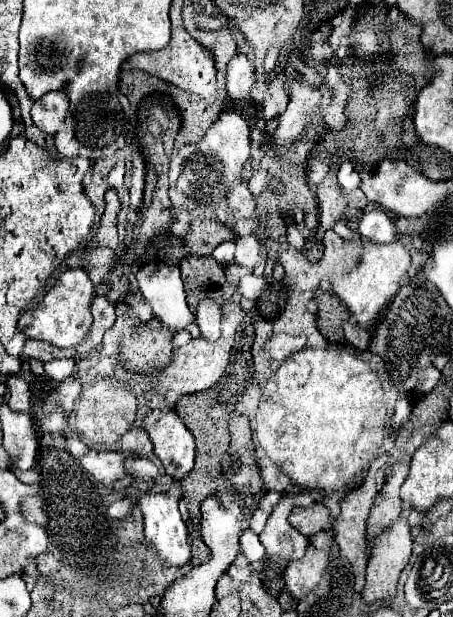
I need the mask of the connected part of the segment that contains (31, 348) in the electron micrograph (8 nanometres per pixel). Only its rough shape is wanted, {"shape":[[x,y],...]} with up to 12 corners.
{"shape":[[27,340],[23,354],[39,362],[51,362],[79,354],[75,350],[57,350],[51,344]]}

